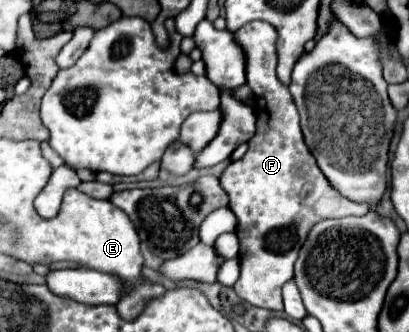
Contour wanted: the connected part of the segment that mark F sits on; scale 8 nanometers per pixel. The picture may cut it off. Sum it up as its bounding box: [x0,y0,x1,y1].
[220,20,368,310]

